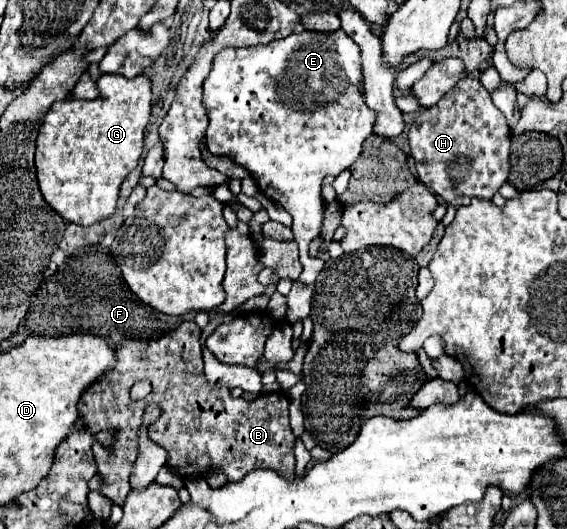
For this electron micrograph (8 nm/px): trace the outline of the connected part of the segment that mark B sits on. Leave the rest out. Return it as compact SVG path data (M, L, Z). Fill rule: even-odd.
M189 320L183 322L175 332L169 332L167 336L151 342L141 340L123 340L115 352L117 352L117 364L115 372L107 376L107 380L99 380L95 384L93 392L83 396L83 420L87 422L87 428L97 432L115 432L115 440L111 448L103 444L93 444L93 454L99 466L99 474L105 478L107 486L101 488L101 494L111 498L115 504L119 504L119 498L127 496L127 476L131 472L131 466L137 458L137 430L143 424L143 414L149 404L157 404L161 408L161 416L149 426L149 438L163 446L169 452L167 464L177 470L177 474L187 480L189 476L201 476L211 468L221 468L229 480L239 480L239 476L245 476L247 472L255 468L275 468L277 472L295 472L295 434L289 424L289 398L285 392L273 392L273 394L261 394L253 402L247 402L243 398L231 398L229 388L225 386L209 386L203 374L203 358L201 358L201 344L199 344L201 328ZM137 380L149 380L153 390L145 400L131 402L129 390Z

